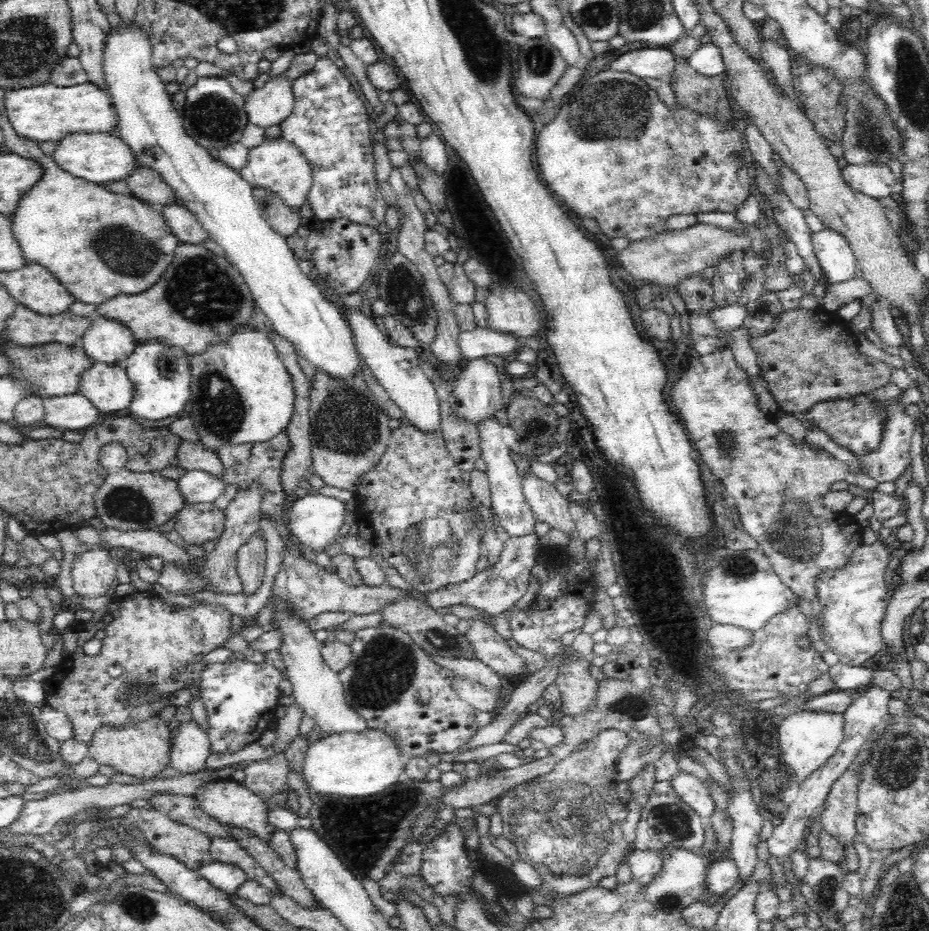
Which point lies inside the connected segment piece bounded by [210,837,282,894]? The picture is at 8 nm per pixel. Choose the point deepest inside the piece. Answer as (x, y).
(224, 850)

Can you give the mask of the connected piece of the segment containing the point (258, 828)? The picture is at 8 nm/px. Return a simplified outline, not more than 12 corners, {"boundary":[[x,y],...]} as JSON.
{"boundary":[[244,782],[198,787],[203,813],[267,842],[268,807]]}

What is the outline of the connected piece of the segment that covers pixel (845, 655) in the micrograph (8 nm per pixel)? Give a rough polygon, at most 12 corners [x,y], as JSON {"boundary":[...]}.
{"boundary":[[862,543],[814,580],[820,636],[844,664],[885,648],[892,548]]}

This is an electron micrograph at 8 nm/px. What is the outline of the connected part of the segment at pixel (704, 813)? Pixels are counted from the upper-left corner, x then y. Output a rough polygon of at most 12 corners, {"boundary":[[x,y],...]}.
{"boundary":[[681,770],[668,781],[700,817],[714,799],[700,779]]}

